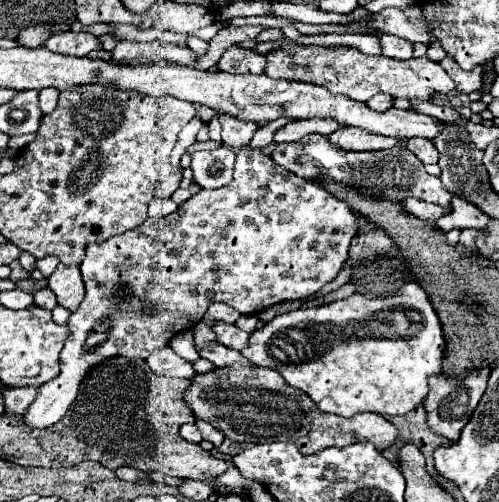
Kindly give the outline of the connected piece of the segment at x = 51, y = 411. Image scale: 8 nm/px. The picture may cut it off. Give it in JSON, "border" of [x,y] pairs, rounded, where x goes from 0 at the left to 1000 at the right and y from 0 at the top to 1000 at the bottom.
{"border":[[[489,293],[473,305],[473,321],[469,321],[469,357],[461,361],[461,369],[441,373],[441,376],[401,376],[393,388],[385,388],[377,400],[369,400],[365,408],[357,408],[357,416],[333,432],[321,436],[305,436],[297,432],[285,448],[257,456],[253,464],[240,464],[232,472],[220,472],[204,484],[192,488],[176,488],[172,492],[172,516],[164,520],[160,536],[164,536],[164,556],[172,568],[172,588],[156,612],[156,620],[148,620],[136,635],[136,655],[140,655],[140,671],[132,675],[132,687],[120,703],[120,747],[96,763],[88,763],[76,775],[72,795],[60,803],[52,827],[48,827],[48,843],[56,851],[72,851],[72,855],[92,855],[104,851],[108,843],[116,843],[132,819],[140,815],[140,807],[152,799],[156,783],[160,783],[160,763],[168,759],[168,751],[180,743],[180,735],[196,731],[208,715],[220,711],[257,711],[257,715],[297,715],[301,703],[333,691],[357,663],[385,655],[417,620],[421,604],[453,604],[461,612],[469,612],[473,620],[481,620],[485,627],[517,627],[525,616],[545,612],[553,604],[565,600],[593,600],[593,596],[613,596],[621,588],[629,588],[633,580],[641,580],[653,564],[661,564],[677,540],[685,536],[689,520],[697,516],[697,492],[705,472],[717,464],[717,436],[705,424],[701,408],[673,396],[669,388],[653,384],[653,376],[645,376],[641,369],[613,361],[573,337],[565,337],[561,329],[553,329],[537,309],[529,309],[521,297],[501,297]]]}

